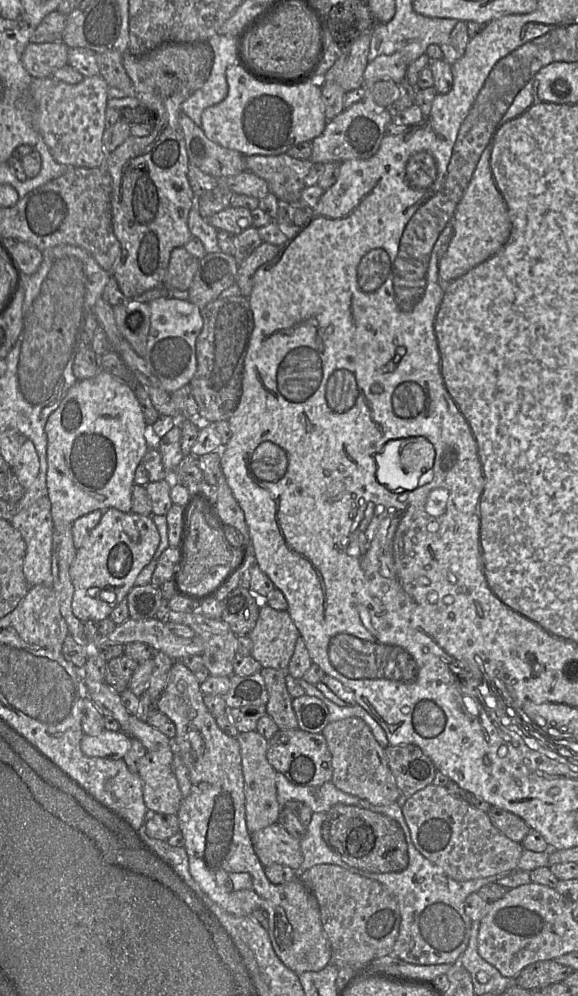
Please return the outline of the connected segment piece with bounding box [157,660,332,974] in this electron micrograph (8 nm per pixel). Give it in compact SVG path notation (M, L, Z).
M174 660L167 685L157 700L158 711L165 714L176 727L176 735L172 739L174 755L179 755L189 772L190 792L177 813L179 829L185 839L189 871L207 896L228 913L248 916L257 909L266 911L272 947L287 968L297 974L320 971L331 963L332 949L321 923L318 901L299 878L284 884L273 884L266 877L265 867L253 849L251 834L246 826L240 745L236 738L226 735L217 725L216 718L204 704L200 684L195 673L180 660Z

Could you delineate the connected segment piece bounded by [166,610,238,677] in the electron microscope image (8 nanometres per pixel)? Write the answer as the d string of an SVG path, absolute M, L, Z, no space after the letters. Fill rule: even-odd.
M170 611L166 622L173 622L186 625L193 629L196 636L202 640L202 658L204 667L212 676L233 675L233 661L237 655L237 635L221 619L211 619L202 613L184 613Z

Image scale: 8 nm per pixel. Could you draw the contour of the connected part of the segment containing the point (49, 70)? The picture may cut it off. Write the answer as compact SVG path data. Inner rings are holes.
M63 41L29 43L26 45L21 62L33 77L45 78L67 63L68 46Z

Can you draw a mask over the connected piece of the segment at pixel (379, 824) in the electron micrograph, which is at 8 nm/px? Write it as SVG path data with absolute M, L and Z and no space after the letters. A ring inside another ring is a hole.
M336 804L322 823L322 838L328 847L348 865L372 873L393 873L406 869L409 863L404 832L397 821L383 814L357 806Z

